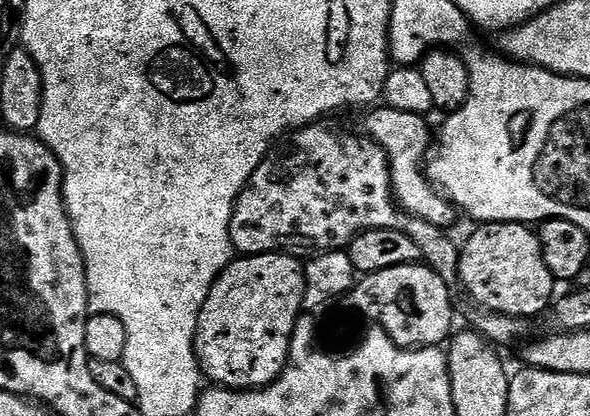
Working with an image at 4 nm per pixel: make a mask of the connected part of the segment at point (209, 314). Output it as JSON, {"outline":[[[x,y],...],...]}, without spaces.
{"outline":[[[282,251],[235,258],[215,280],[199,312],[195,335],[199,367],[212,385],[254,390],[266,388],[282,374],[291,354],[295,323],[304,311],[305,268],[291,256]]]}

